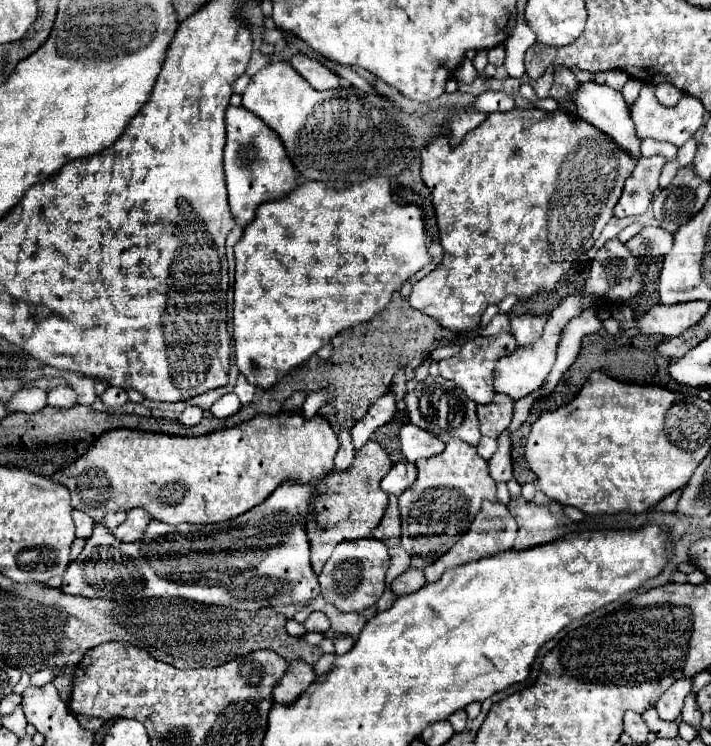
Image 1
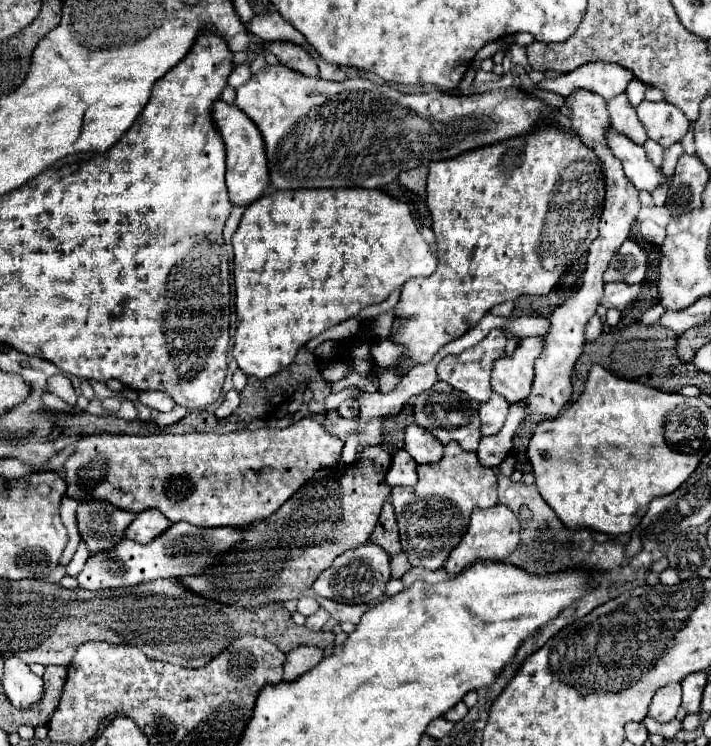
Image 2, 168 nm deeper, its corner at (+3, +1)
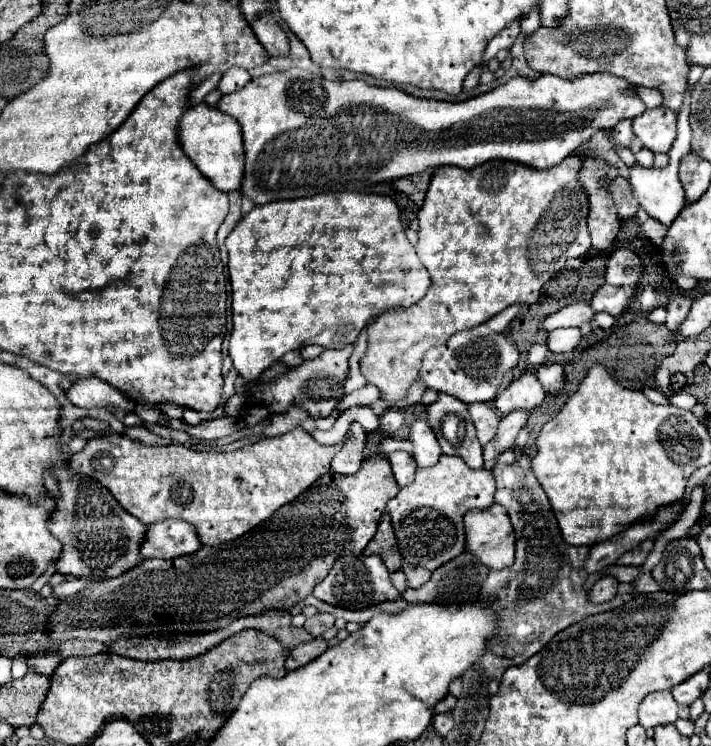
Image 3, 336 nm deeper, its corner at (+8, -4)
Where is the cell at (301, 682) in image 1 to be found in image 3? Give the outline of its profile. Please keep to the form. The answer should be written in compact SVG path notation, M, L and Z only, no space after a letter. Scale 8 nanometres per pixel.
M315 638L307 644L299 644L289 652L289 656L285 660L285 670L287 672L297 670L297 668L309 664L311 660L315 660L317 656L321 656L325 650L327 650L327 642L323 638Z

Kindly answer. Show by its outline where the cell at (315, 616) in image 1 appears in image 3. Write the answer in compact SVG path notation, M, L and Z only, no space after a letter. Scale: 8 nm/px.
M315 614L313 618L309 618L305 622L305 630L311 634L311 636L321 636L327 628L331 628L335 622L335 618L331 614Z

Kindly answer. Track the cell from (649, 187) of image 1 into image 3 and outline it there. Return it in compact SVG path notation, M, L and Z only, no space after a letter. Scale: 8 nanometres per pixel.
M637 138L633 140L633 144L631 144L629 148L631 148L631 152L635 154L635 158L637 158L637 162L639 162L641 166L653 166L653 152L647 150Z

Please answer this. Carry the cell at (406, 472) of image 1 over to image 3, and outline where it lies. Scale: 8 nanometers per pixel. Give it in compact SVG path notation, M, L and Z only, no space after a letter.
M393 452L387 456L389 462L391 462L391 468L393 468L393 476L395 476L395 482L403 488L403 486L409 486L413 482L413 476L415 476L415 460L411 454L407 452Z

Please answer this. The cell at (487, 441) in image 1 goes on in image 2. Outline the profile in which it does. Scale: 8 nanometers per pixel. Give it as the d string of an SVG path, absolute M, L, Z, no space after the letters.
M516 403L510 407L508 419L506 419L502 431L498 431L493 436L482 437L477 450L478 459L482 465L498 467L508 457L508 453L512 451L512 439L514 439L518 425L522 423L524 417L526 417L526 413L524 413L522 403Z

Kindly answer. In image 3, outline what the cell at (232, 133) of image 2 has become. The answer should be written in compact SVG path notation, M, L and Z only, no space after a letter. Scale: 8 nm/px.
M205 102L195 104L181 118L179 138L185 154L203 172L203 176L215 184L215 188L227 194L241 190L245 172L245 148L241 140L241 126L237 120L233 120L233 116L223 114L217 108L209 108Z

